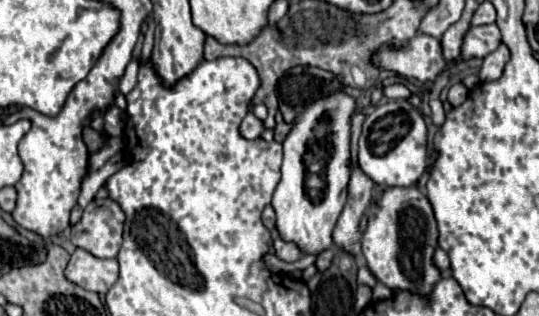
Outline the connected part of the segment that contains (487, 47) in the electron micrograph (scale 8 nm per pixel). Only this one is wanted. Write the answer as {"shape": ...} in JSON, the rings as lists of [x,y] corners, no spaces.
{"shape":[[[496,24],[488,26],[474,26],[468,30],[462,46],[460,58],[484,58],[486,54],[494,52],[502,42],[502,34]]]}

